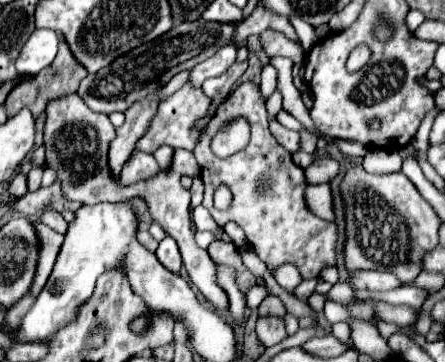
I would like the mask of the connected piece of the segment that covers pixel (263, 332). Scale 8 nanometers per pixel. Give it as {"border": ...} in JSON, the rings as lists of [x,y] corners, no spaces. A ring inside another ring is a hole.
{"border":[[[260,316],[256,324],[256,334],[264,346],[274,346],[286,338],[284,320],[276,316]]]}

